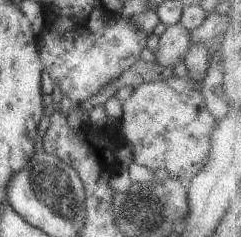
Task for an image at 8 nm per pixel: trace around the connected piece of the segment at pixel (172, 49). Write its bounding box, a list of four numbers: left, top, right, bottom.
[155,24,190,68]

